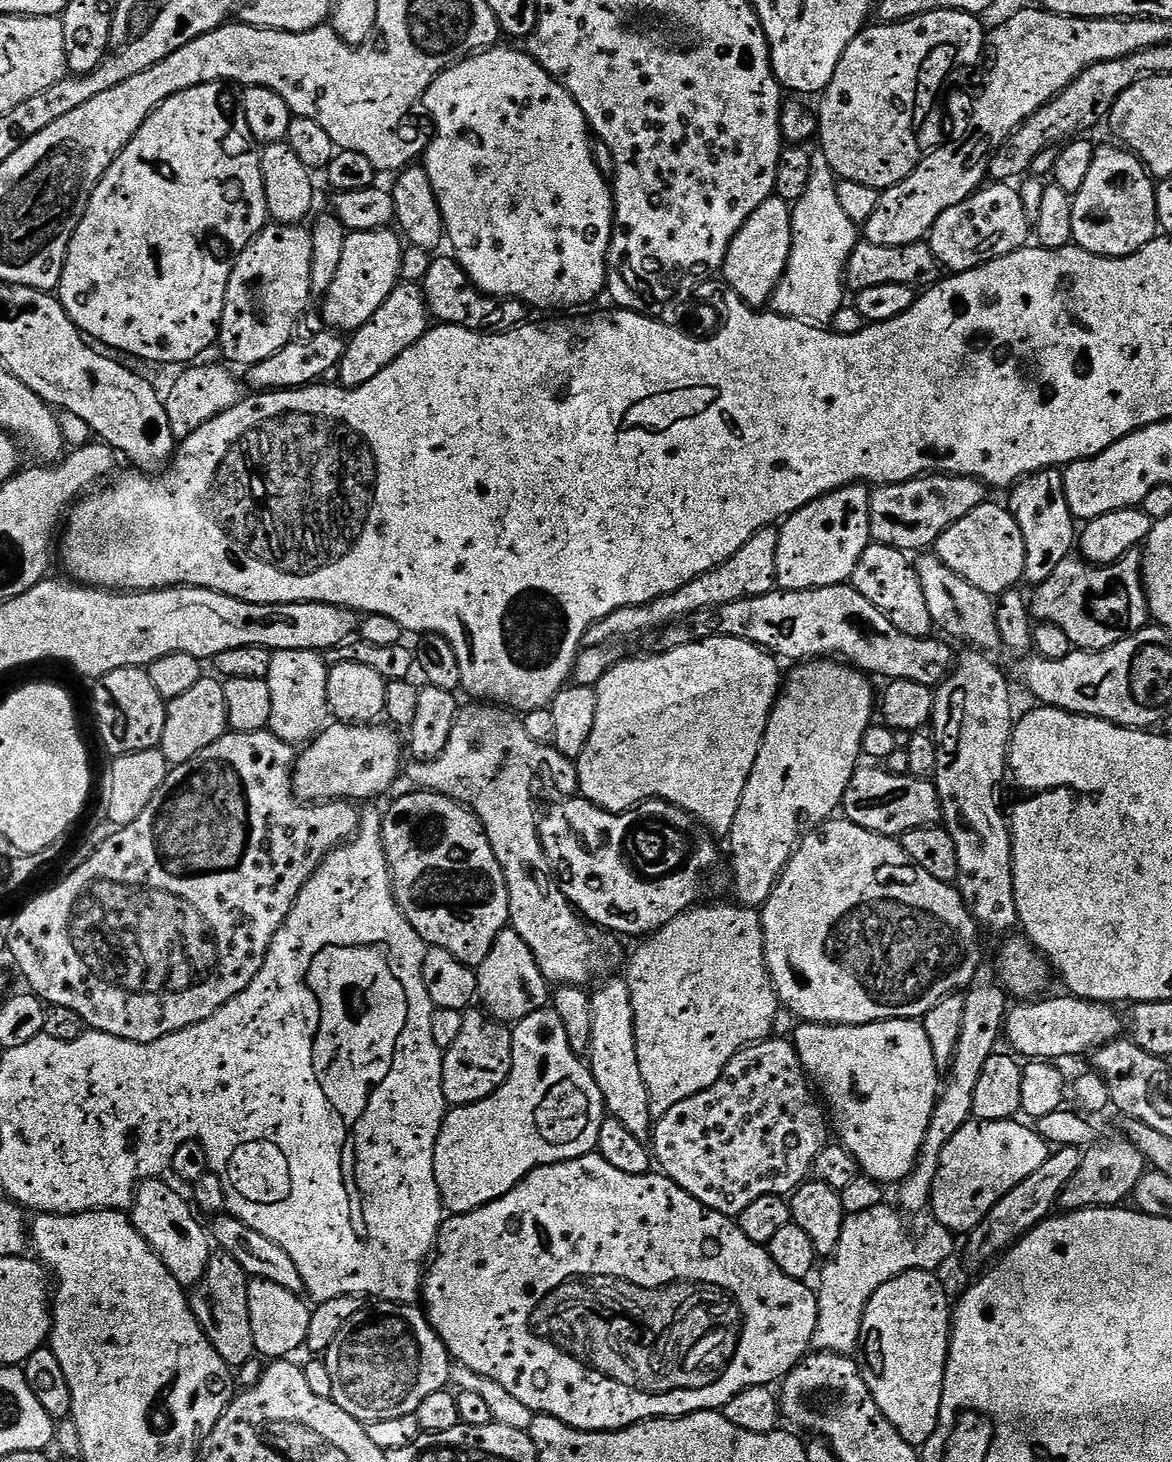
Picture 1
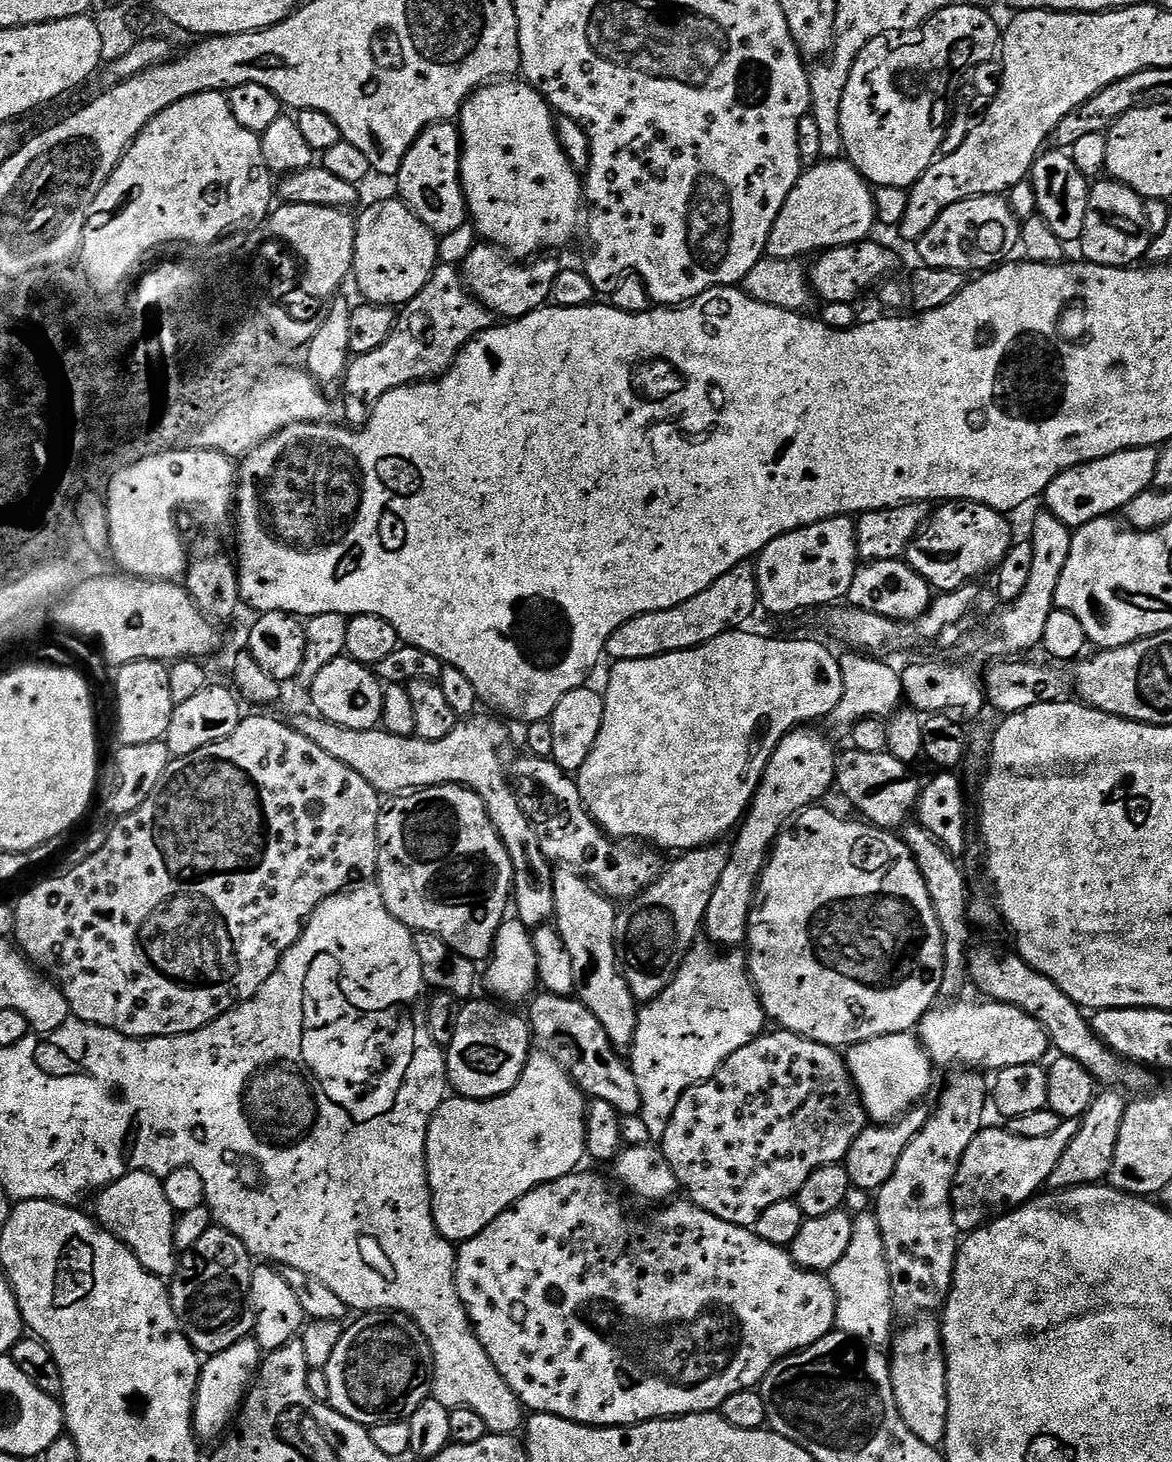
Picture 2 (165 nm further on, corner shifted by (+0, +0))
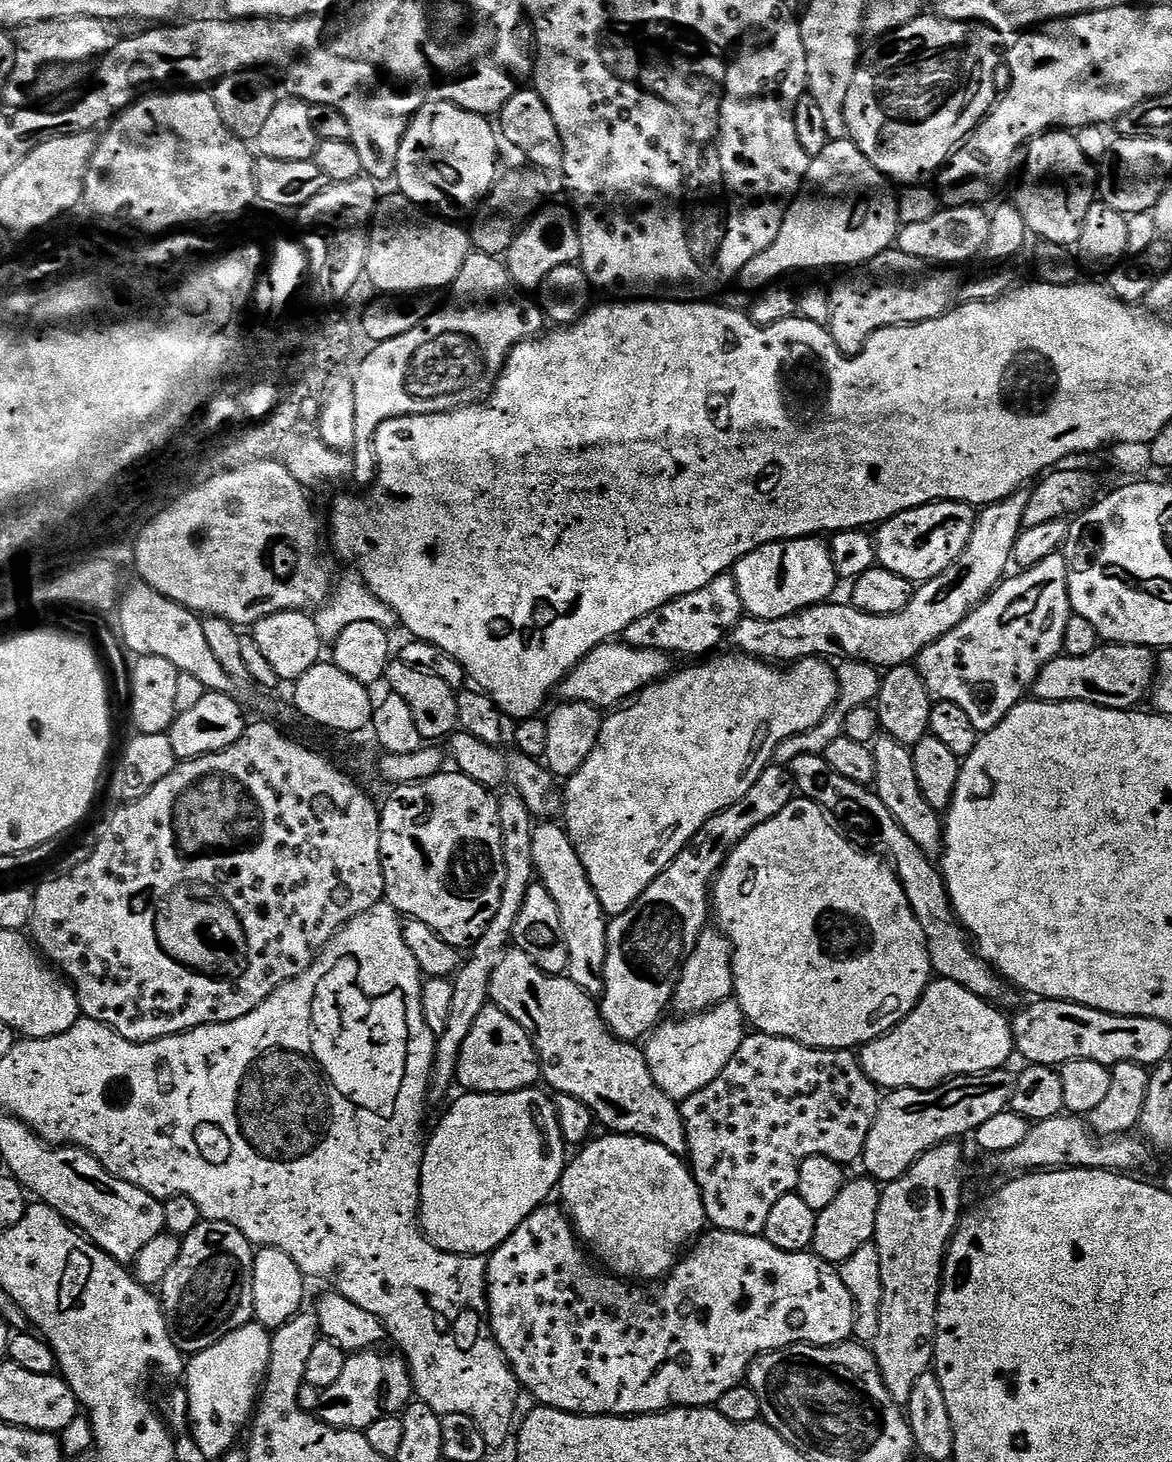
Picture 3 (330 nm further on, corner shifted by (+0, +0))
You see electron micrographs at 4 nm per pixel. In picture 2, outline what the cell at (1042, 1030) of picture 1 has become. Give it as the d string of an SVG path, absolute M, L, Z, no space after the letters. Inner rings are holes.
M980 1002L984 1004L948 1004L945 1008L933 1007L920 1019L918 1025L918 1039L928 1051L928 1057L933 1065L951 1069L953 1066L963 1066L968 1070L987 1070L995 1074L1001 1068L1010 1066L1026 1066L1041 1063L1044 1055L1050 1052L1046 1030L1033 1016L1018 1010L1009 1004L995 1002Z

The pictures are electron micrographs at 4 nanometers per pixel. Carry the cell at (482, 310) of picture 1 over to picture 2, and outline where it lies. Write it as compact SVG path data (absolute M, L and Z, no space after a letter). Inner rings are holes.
M478 242L474 250L470 254L466 254L462 265L462 275L469 292L476 297L476 301L481 306L487 308L492 313L493 317L499 318L504 322L521 320L526 314L545 307L552 300L554 282L558 278L558 274L562 271L562 264L559 264L556 260L548 259L552 258L536 258L531 262L521 262L512 259L503 248L498 248L495 244Z

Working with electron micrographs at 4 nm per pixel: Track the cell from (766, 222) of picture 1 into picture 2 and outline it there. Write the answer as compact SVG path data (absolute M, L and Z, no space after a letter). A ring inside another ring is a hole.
M846 158L838 160L824 160L821 163L814 165L812 168L801 171L798 182L794 186L794 190L790 190L790 194L786 198L786 202L782 206L782 210L778 214L778 218L772 227L772 233L768 239L767 255L778 260L790 260L793 258L811 257L813 254L819 254L830 248L841 248L842 246L850 246L851 244L862 244L865 240L873 235L872 227L877 227L878 221L876 219L876 198L873 189L870 187L867 180L860 171L851 164Z

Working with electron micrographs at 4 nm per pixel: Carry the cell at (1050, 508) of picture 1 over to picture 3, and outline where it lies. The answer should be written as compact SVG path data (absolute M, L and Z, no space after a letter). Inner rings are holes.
M1063 551L1050 554L1050 558L1042 558L1038 566L1025 568L1015 574L1009 575L1004 583L998 585L988 599L983 600L961 624L954 626L954 630L950 630L950 634L926 646L918 658L920 676L933 697L954 702L954 706L962 706L962 710L970 714L970 722L974 722L976 731L981 734L994 730L994 726L998 726L1002 718L1010 714L1013 706L1029 695L1040 671L1055 656L1064 652L1066 626L1074 614Z

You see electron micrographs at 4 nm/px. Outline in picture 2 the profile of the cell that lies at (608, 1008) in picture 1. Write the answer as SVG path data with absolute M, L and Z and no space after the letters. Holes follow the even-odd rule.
M557 867L552 873L552 881L554 882L554 923L562 934L562 942L566 942L570 962L574 962L575 995L586 1006L586 1010L590 1010L590 1014L594 1014L594 1018L602 1022L613 1046L618 1050L631 1049L640 1014L638 1001L634 998L626 978L620 973L620 964L616 960L617 905L609 900L592 881L572 868Z

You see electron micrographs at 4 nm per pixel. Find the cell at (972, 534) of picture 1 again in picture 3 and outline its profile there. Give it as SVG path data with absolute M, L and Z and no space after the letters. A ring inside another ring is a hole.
M941 500L939 504L927 504L911 508L905 512L891 516L875 529L876 559L879 567L890 570L894 574L902 574L902 578L913 582L932 580L938 574L942 574L960 557L962 550L970 542L970 536L974 534L974 526L978 512L973 505L957 504L954 500Z

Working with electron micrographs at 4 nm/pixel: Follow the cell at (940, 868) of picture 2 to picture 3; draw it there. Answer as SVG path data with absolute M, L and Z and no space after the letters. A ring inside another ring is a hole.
M880 738L875 741L872 753L876 767L874 791L878 794L878 798L882 798L882 806L886 806L890 814L894 814L898 826L902 826L902 830L906 830L906 834L910 834L910 838L918 842L919 848L926 855L939 857L944 850L942 816L941 813L933 810L930 802L926 802L926 797L922 794L922 786L918 786L912 748L891 738Z

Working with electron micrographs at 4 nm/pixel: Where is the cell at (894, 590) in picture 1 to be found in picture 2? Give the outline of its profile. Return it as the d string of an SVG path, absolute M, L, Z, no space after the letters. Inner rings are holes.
M903 559L899 560L870 560L861 563L854 574L854 582L850 582L846 600L853 608L861 608L870 614L878 614L882 618L891 620L918 620L926 614L926 610L934 599L934 589L922 574L918 574Z

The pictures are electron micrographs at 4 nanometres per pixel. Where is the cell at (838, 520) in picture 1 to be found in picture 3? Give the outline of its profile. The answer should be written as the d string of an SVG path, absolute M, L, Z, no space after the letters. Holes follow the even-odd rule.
M804 536L800 540L779 540L764 544L736 563L734 575L744 611L758 618L786 618L805 608L833 599L838 585L831 547L823 539Z

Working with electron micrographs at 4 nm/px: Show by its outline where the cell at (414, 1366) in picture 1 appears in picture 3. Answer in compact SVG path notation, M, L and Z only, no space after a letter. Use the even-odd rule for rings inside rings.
M380 1350L354 1352L348 1356L342 1375L334 1386L323 1389L318 1409L319 1419L332 1428L366 1430L378 1418L403 1413L414 1400L412 1374L403 1355L383 1356Z

